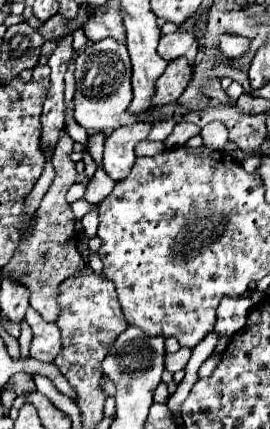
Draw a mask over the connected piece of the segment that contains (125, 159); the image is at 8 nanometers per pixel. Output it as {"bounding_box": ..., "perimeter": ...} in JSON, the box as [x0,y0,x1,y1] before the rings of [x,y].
{"bounding_box":[103,121,151,181],"perimeter":[[[137,121],[133,125],[125,125],[115,129],[105,139],[105,157],[103,157],[103,169],[107,175],[115,181],[121,181],[129,175],[133,163],[135,163],[135,145],[143,139],[147,139],[151,131],[151,123]]]}

